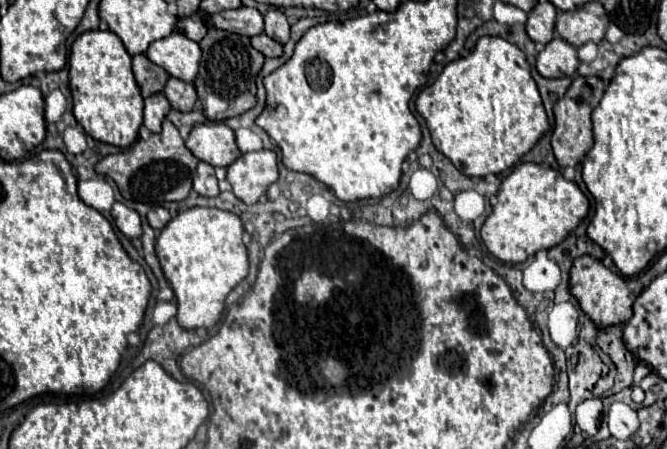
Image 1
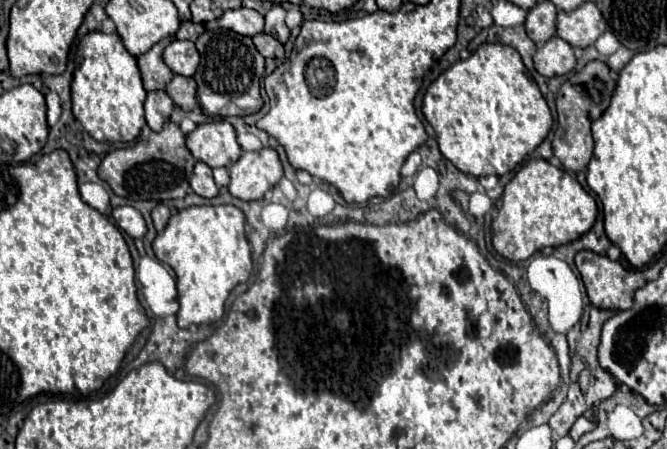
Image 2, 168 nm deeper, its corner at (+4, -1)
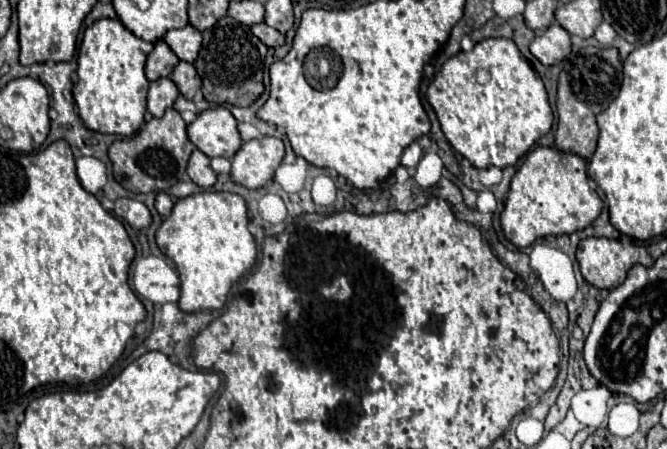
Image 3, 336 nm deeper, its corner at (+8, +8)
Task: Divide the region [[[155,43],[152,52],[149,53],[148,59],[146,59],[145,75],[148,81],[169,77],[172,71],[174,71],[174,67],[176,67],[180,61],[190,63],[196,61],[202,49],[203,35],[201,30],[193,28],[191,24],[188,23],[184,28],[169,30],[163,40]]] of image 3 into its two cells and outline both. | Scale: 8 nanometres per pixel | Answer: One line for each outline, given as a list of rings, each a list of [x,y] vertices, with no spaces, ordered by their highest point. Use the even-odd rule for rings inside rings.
[[[188,23],[184,28],[169,30],[163,40],[179,60],[193,63],[202,49],[203,35]]]
[[[164,40],[155,43],[152,52],[146,59],[145,75],[148,81],[169,77],[174,67],[181,61]]]

